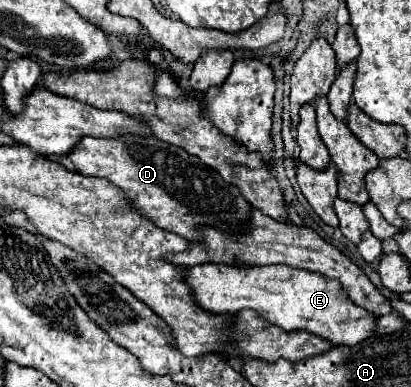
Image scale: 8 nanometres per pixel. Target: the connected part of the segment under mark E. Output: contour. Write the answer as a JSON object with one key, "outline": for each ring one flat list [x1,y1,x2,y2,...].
{"outline":[[195,265,185,271,187,283,195,291,197,303,211,313,239,313,241,309,255,309,271,325,279,325,285,331,303,329,319,335,335,345,357,345,377,333,377,319,363,307,357,307,347,291,335,281,319,273,295,269,287,265]]}

